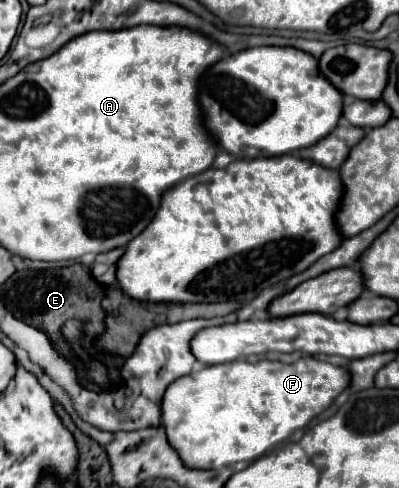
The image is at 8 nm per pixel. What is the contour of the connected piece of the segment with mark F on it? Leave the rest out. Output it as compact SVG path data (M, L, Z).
M301 357L293 363L261 359L257 363L233 361L223 365L211 365L201 369L199 373L185 375L183 379L171 383L161 403L163 425L167 429L169 443L175 447L187 467L219 469L237 461L253 461L265 451L271 451L295 429L305 427L315 415L323 413L345 389L347 369L319 361L315 357Z

